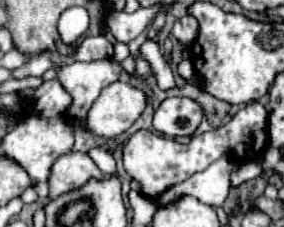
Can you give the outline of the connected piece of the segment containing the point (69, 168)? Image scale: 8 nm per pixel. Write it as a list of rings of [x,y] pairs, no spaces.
[[[72,150],[56,158],[50,170],[50,198],[58,198],[60,194],[82,186],[88,178],[104,178],[98,166],[90,160],[88,154]]]

